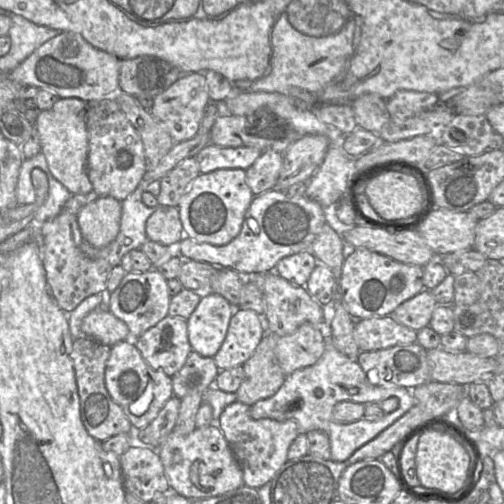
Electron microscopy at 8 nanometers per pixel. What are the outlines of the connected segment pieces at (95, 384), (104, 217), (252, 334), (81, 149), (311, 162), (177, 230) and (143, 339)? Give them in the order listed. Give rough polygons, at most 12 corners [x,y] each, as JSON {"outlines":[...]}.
{"outlines":[[[89,337],[71,352],[81,419],[100,442],[132,429],[105,386],[111,347]],[[98,197],[77,214],[82,237],[104,248],[120,230],[122,201]],[[236,309],[213,357],[218,369],[242,366],[267,333],[262,316]],[[59,98],[36,119],[41,152],[71,194],[93,190],[87,102]],[[299,136],[283,153],[274,189],[307,183],[321,166],[326,136]],[[157,206],[148,240],[176,248],[184,237],[177,207]],[[167,315],[136,339],[172,377],[193,351],[187,320]]]}

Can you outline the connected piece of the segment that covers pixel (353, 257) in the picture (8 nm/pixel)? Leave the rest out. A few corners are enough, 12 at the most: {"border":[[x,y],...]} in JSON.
{"border":[[349,249],[340,277],[354,320],[424,289],[421,266]]}

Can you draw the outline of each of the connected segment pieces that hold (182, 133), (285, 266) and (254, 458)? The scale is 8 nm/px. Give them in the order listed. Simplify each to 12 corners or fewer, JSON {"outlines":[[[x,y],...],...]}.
{"outlines":[[[203,73],[154,97],[152,116],[174,143],[192,139],[210,102]],[[305,250],[281,259],[276,273],[305,286],[318,264]],[[229,404],[217,425],[258,489],[288,461],[292,419],[255,420]]]}

